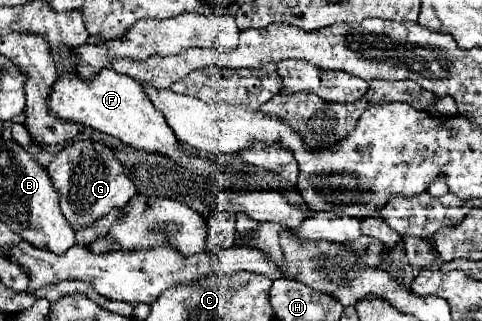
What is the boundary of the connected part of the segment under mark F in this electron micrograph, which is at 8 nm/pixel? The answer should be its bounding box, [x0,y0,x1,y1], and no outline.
[48,68,220,176]

